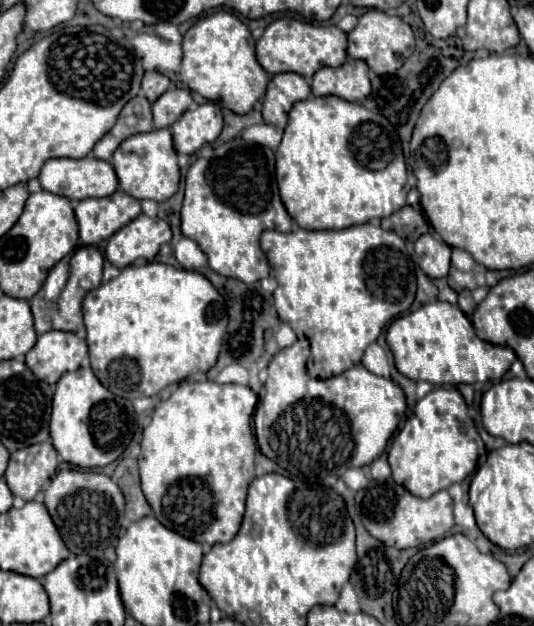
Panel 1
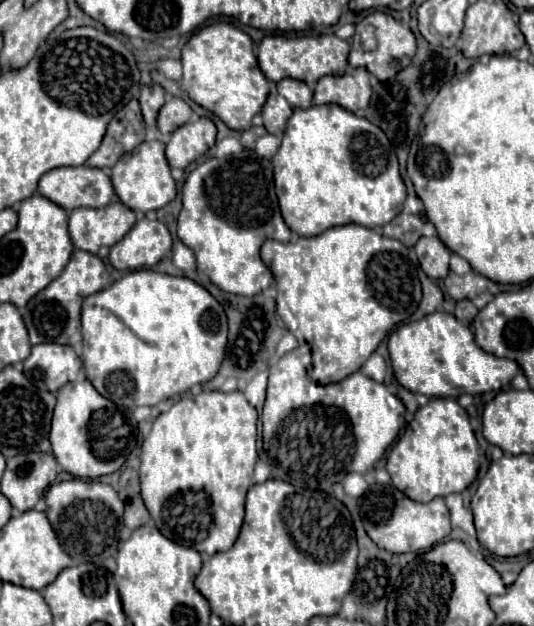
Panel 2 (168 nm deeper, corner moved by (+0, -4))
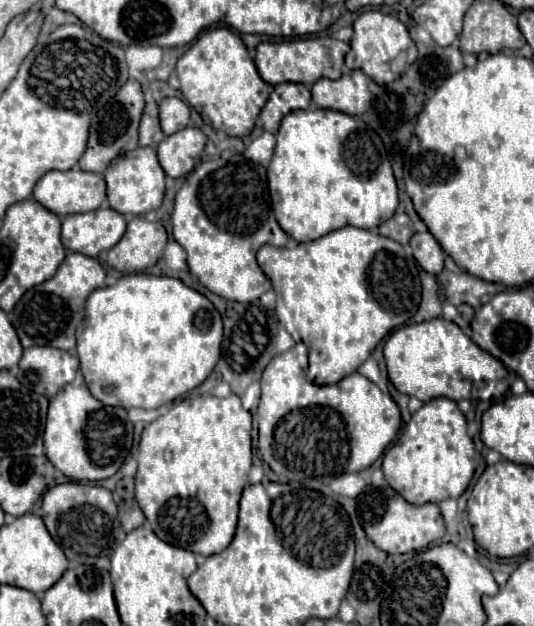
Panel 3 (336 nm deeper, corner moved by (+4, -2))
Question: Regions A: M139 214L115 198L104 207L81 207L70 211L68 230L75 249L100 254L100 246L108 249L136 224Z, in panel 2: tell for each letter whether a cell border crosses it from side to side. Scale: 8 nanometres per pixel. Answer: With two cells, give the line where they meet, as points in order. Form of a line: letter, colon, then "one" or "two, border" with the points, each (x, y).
A: one

